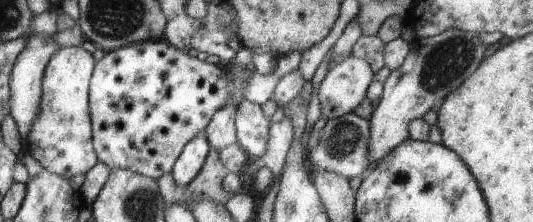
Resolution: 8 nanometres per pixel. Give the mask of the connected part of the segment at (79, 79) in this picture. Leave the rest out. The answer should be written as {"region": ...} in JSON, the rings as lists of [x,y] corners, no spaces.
{"region":[[[82,45],[61,50],[52,58],[44,80],[43,116],[32,135],[23,141],[24,152],[34,156],[41,165],[51,172],[60,174],[71,180],[77,174],[87,174],[98,162],[92,141],[93,129],[89,106],[89,85],[94,70],[93,54],[84,50]]]}

